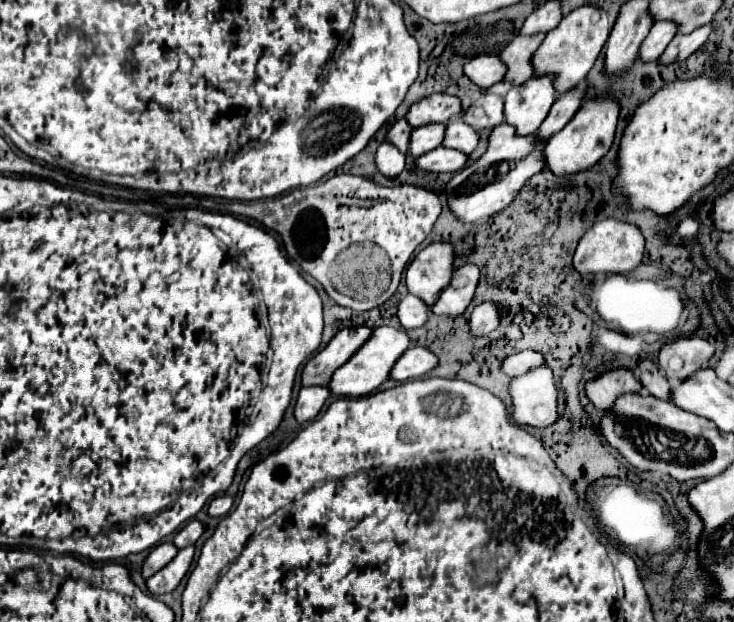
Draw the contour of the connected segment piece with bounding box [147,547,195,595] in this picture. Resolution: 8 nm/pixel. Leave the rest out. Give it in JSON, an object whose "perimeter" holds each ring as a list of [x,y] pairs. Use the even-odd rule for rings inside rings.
{"perimeter":[[[195,547],[181,549],[171,563],[167,563],[159,573],[155,573],[153,577],[147,579],[147,589],[153,595],[173,591],[179,585],[179,581],[185,577],[185,573],[189,571],[189,565],[193,561],[193,553],[195,553]]]}

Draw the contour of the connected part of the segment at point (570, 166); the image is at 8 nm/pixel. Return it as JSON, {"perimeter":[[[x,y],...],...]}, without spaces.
{"perimeter":[[[589,99],[585,101],[575,117],[559,131],[555,137],[551,137],[543,149],[543,161],[545,169],[553,173],[555,177],[573,175],[585,169],[591,169],[601,157],[607,155],[611,149],[615,127],[619,119],[619,103],[615,99]]]}

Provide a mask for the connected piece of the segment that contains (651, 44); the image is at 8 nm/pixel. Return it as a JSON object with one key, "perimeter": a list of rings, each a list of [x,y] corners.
{"perimeter":[[[657,21],[649,35],[643,39],[641,47],[639,47],[639,59],[643,63],[649,63],[649,61],[655,61],[663,49],[667,47],[667,43],[675,37],[675,23],[671,21]]]}

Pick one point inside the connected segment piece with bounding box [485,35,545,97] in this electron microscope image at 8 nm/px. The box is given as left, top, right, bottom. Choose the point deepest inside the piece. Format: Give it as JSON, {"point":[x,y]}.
{"point":[516,56]}

